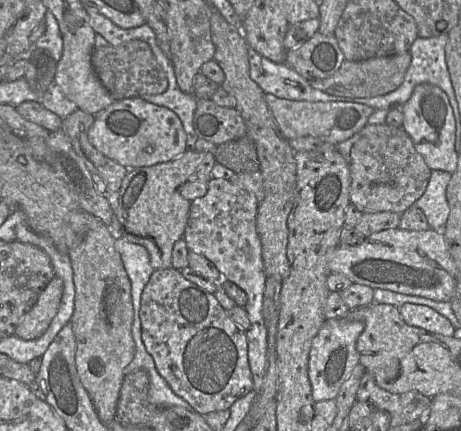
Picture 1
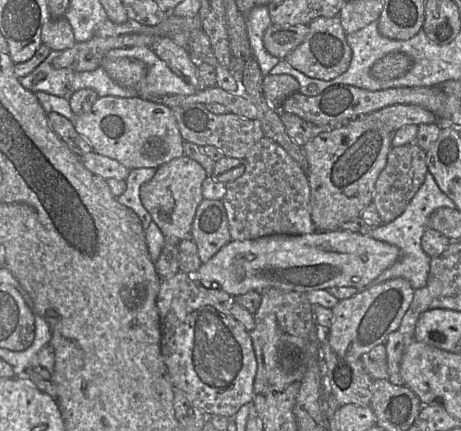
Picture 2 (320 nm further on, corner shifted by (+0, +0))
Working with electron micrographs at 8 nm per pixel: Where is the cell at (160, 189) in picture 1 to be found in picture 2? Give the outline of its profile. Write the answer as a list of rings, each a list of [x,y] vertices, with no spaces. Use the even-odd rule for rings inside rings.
[[[183,155],[158,167],[153,178],[141,186],[140,200],[165,239],[190,236],[196,209],[204,199],[202,183],[207,176],[198,162]]]

